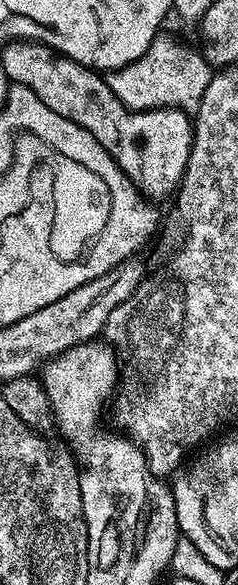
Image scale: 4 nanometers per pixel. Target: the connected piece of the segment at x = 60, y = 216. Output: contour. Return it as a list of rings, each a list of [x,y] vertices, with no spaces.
[[[44,145],[44,173],[58,173],[56,179],[56,225],[54,225],[54,237],[52,245],[54,251],[62,257],[72,257],[80,243],[92,235],[104,221],[106,217],[106,207],[108,199],[106,195],[112,195],[112,187],[100,175],[100,171],[90,169],[90,165],[72,167],[70,163],[64,161],[64,157],[54,157],[54,149]]]

